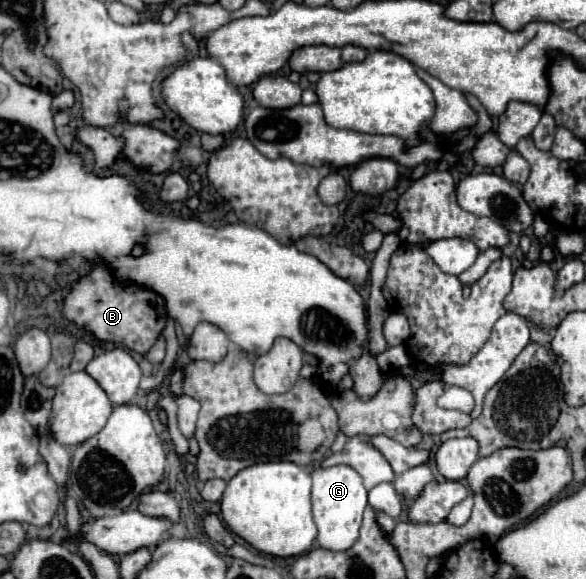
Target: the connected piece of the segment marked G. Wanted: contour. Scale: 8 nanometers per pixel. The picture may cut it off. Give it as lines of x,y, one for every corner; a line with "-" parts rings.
350,465
318,467
312,471
312,513
318,523
318,545
330,551
342,551
354,545
366,507
366,489
362,477

